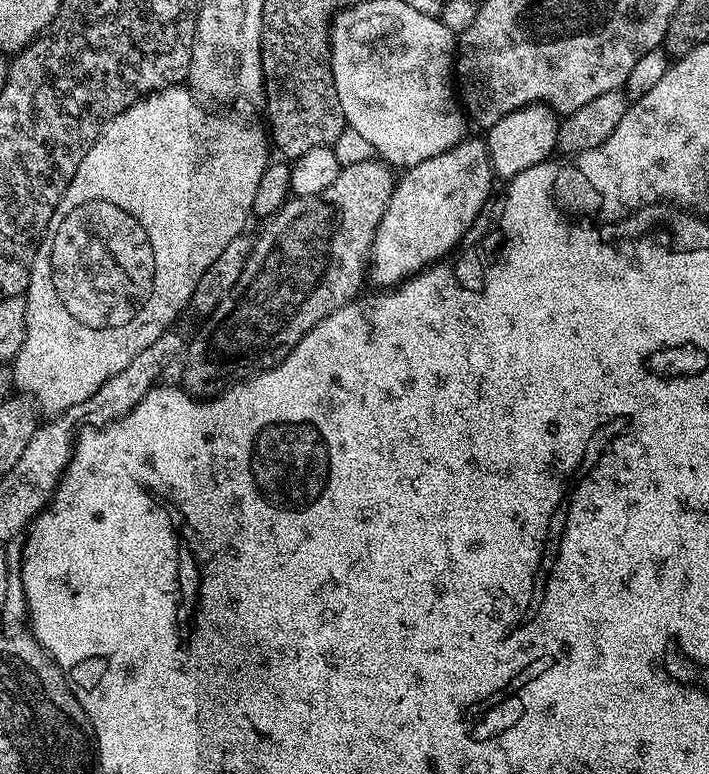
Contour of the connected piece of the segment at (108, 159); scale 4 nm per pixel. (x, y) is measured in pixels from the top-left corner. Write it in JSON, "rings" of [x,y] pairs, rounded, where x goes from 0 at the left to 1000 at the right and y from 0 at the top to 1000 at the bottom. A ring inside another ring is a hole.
{"rings":[[[264,112],[230,114],[227,119],[213,119],[210,124],[193,129],[176,145],[152,156],[138,173],[133,189],[121,194],[121,204],[116,204],[110,225],[104,225],[99,240],[93,240],[93,251],[87,251],[76,271],[76,282],[71,282],[45,340],[37,379],[37,437],[31,442],[31,452],[25,452],[23,464],[14,470],[21,500],[44,514],[58,534],[69,532],[69,539],[78,540],[86,532],[99,530],[99,525],[121,519],[121,514],[127,514],[127,509],[133,509],[133,504],[138,504],[138,499],[144,499],[150,488],[161,488],[161,483],[178,478],[178,473],[183,473],[183,468],[189,468],[189,463],[195,463],[195,457],[200,457],[206,447],[223,442],[223,437],[228,437],[228,432],[247,420],[243,417],[252,411],[254,402],[267,397],[269,381],[274,380],[285,354],[291,353],[313,323],[346,298],[344,293],[353,286],[370,225],[381,211],[379,172],[368,161],[367,167],[350,155],[337,155],[336,151],[320,150],[316,145],[292,145],[281,132],[283,133]]]}

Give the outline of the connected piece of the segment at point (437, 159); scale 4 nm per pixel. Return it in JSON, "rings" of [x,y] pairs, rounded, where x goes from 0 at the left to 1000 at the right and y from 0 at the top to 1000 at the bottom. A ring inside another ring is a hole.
{"rings":[[[681,180],[647,181],[635,194],[612,199],[612,204],[601,204],[601,209],[590,209],[574,218],[560,231],[559,243],[544,266],[544,276],[539,276],[539,287],[533,287],[533,297],[525,314],[522,345],[516,351],[518,360],[523,366],[526,362],[532,373],[551,375],[570,366],[577,357],[625,336],[647,317],[649,309],[657,304],[690,262],[695,252],[694,233],[697,234],[694,211],[688,203],[687,185]]]}

